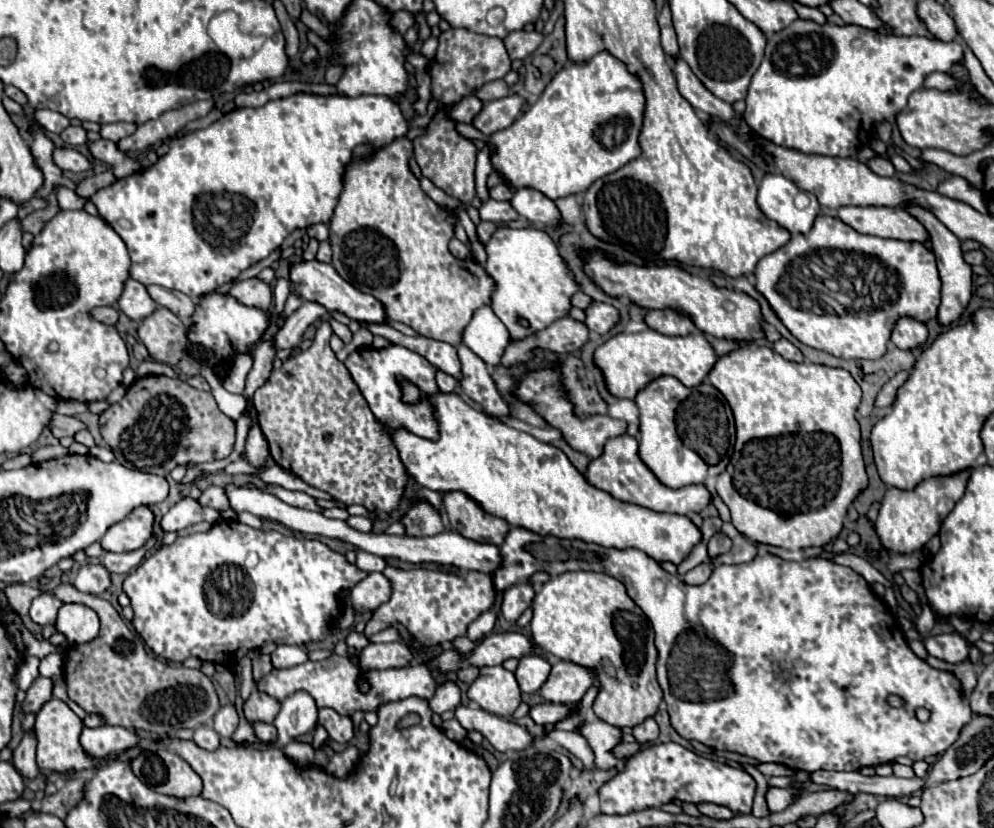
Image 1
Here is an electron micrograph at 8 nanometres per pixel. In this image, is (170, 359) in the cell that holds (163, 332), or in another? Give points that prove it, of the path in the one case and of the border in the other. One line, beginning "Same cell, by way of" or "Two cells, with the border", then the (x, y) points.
Same cell, by way of (164, 347)

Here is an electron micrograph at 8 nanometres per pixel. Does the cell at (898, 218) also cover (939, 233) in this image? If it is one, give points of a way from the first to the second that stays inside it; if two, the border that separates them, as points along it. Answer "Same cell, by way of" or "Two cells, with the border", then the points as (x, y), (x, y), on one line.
Two cells, with the border (902, 208), (925, 226), (925, 229), (930, 233), (930, 241)

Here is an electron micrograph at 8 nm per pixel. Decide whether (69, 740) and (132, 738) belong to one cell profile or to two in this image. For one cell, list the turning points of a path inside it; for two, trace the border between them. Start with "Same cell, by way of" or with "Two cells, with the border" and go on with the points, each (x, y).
Two cells, with the border (84, 727), (80, 736), (80, 742), (83, 749), (91, 757), (103, 758), (110, 754), (119, 754), (134, 748)

